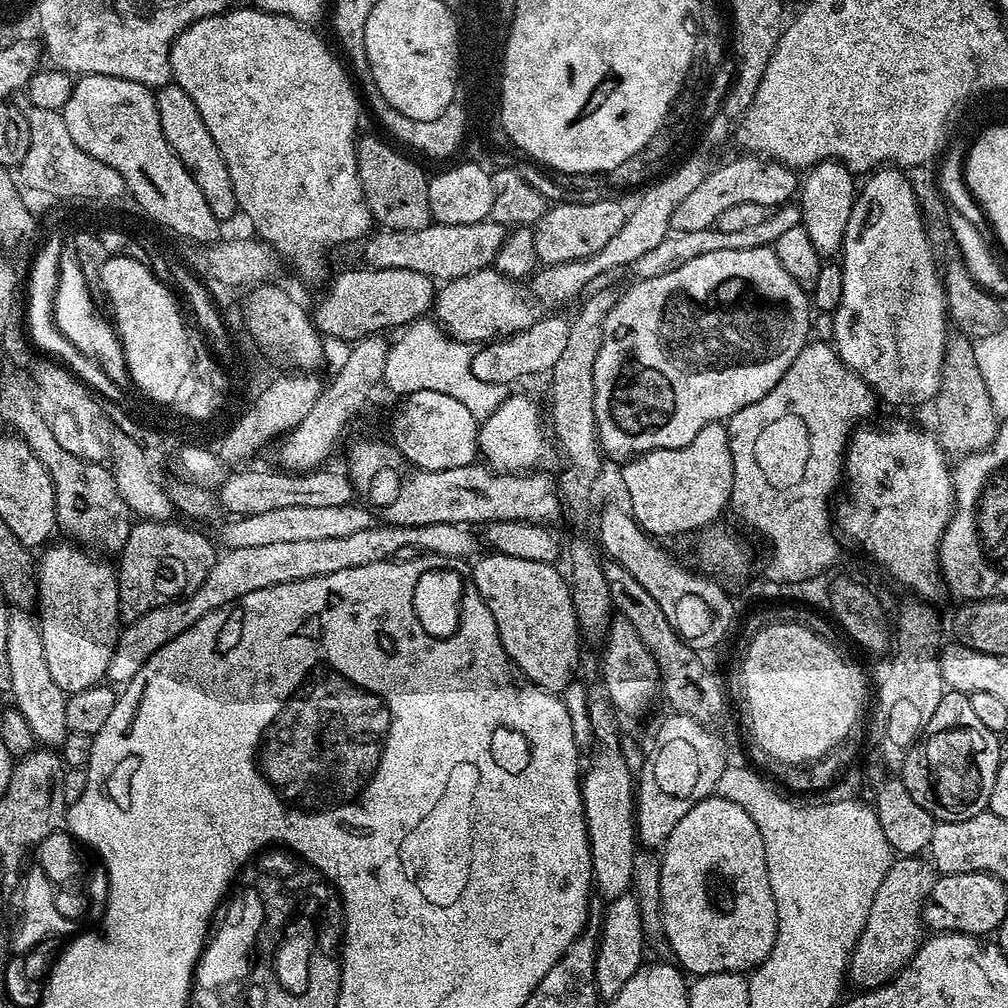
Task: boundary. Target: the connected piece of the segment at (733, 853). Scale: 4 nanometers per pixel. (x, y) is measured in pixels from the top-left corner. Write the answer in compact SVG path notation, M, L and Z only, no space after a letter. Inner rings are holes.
M711 795L704 800L692 805L691 810L670 830L668 841L662 845L660 857L660 921L664 927L664 937L668 940L668 945L672 947L672 954L675 963L679 965L685 973L693 977L714 974L715 972L739 972L747 973L753 968L757 968L760 963L770 954L774 946L776 937L776 923L778 914L774 906L774 894L770 890L770 878L766 870L766 850L762 846L762 834L758 834L758 826L754 826L754 818L738 806L738 802L730 802L724 796Z

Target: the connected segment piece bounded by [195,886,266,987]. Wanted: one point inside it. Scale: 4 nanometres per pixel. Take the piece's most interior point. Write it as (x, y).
(228, 956)

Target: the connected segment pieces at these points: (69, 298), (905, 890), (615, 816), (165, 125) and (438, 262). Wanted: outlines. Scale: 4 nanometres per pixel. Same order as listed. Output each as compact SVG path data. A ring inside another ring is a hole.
M72 240L63 241L59 252L59 280L55 288L54 318L57 331L69 340L78 351L93 359L108 380L123 390L131 387L131 376L125 360L124 347L117 335L115 325L109 317L100 312L90 290L90 282L85 278Z
M919 855L893 859L878 894L874 894L874 906L866 918L866 926L848 957L847 979L857 984L857 989L871 990L889 984L914 958L920 948L924 901L928 899L932 884L938 878L933 865Z
M599 699L588 701L592 734L597 748L592 761L589 764L587 761L583 769L580 793L588 831L594 892L601 901L611 902L629 895L638 837L634 823L634 772L624 760L621 737L615 736L617 713L607 699Z
M169 82L155 93L158 106L158 118L162 122L162 134L166 134L166 142L174 154L190 170L194 182L198 182L198 190L206 198L206 203L214 213L214 218L227 222L232 215L237 215L234 198L234 182L230 182L230 170L226 170L226 162L214 146L214 138L210 138L210 130L206 130L206 122L202 122L202 114L198 114L198 106L190 102L190 98L175 82Z
M491 218L482 222L470 222L470 226L450 226L433 222L422 230L376 230L363 241L363 263L370 268L418 270L418 274L426 274L432 280L447 282L495 265L496 255L505 235L504 225Z

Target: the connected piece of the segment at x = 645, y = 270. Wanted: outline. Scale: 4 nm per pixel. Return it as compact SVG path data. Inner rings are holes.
M796 202L781 204L778 208L773 208L762 218L762 222L757 222L754 226L749 226L743 230L726 232L720 228L707 228L706 230L690 230L689 232L672 232L654 250L646 250L640 258L630 265L630 272L636 280L646 278L658 278L658 274L670 274L670 270L678 270L678 266L686 266L686 262L699 258L701 254L714 254L714 250L754 250L755 248L771 248L778 242L784 232L801 227L800 205Z

